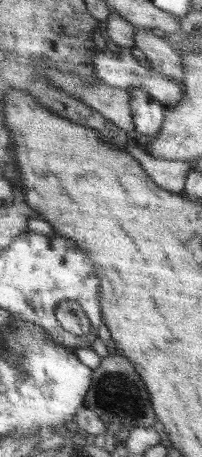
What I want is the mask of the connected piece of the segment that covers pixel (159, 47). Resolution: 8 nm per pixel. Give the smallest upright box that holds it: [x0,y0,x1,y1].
[133,30,183,79]

